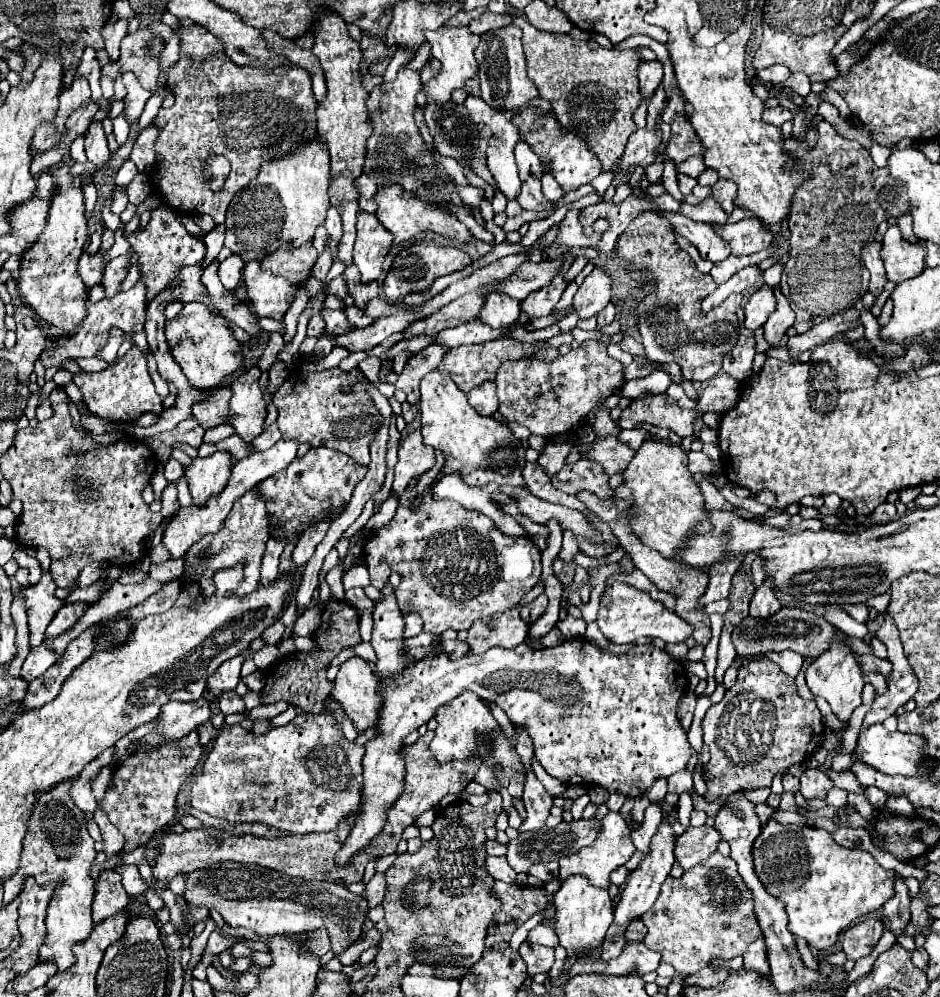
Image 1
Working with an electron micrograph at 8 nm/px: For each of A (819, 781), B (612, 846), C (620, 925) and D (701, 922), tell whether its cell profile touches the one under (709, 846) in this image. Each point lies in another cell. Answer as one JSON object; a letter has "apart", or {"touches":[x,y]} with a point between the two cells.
{"A":"apart","B":"apart","C":{"touches":[673,849]},"D":{"touches":[701,862]}}

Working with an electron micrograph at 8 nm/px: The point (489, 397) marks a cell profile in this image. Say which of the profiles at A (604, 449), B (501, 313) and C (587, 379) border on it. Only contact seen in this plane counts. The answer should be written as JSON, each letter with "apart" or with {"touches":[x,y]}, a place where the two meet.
{"A":"apart","B":"apart","C":{"touches":[496,395]}}

